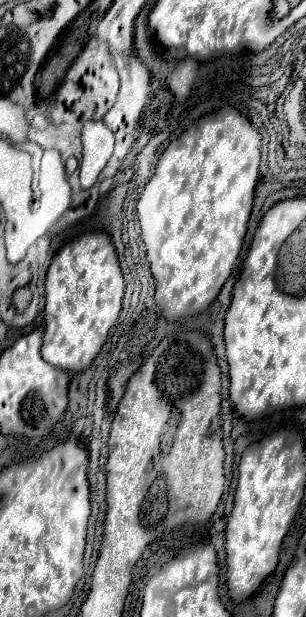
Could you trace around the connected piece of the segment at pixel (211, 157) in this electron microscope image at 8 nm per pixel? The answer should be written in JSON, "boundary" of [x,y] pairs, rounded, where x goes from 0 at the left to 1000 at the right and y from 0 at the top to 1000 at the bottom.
{"boundary":[[[752,172],[660,188],[641,201],[601,211],[588,224],[562,227],[523,253],[510,279],[451,324],[451,353],[490,438],[510,454],[503,486],[542,519],[575,522],[608,512],[641,512],[719,476],[771,428],[810,373],[830,305],[843,295],[843,266],[850,217],[771,175]]]}

